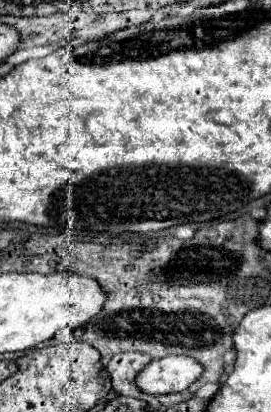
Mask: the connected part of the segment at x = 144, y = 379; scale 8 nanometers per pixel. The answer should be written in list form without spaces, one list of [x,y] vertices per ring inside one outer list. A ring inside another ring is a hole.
[[[164,357],[150,361],[134,377],[134,385],[148,395],[168,395],[186,391],[202,373],[202,367],[192,357]]]

